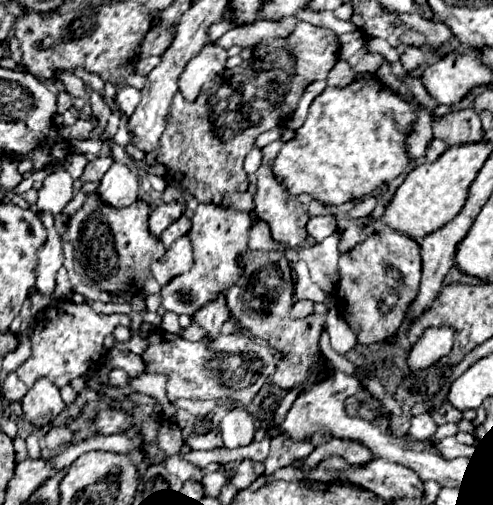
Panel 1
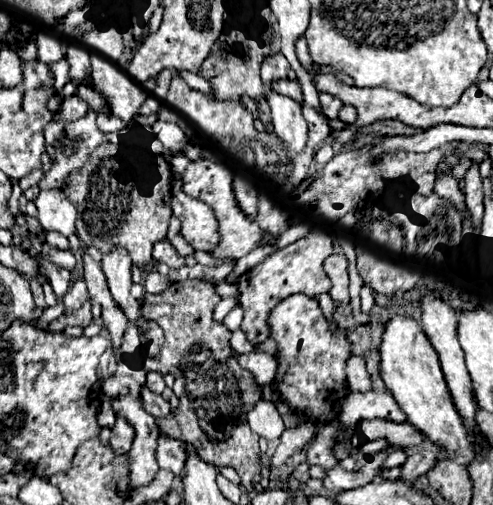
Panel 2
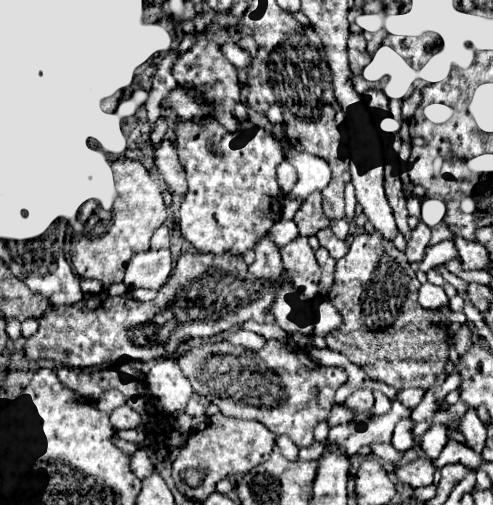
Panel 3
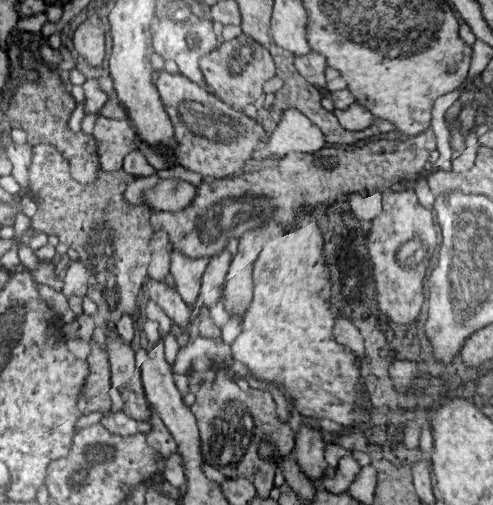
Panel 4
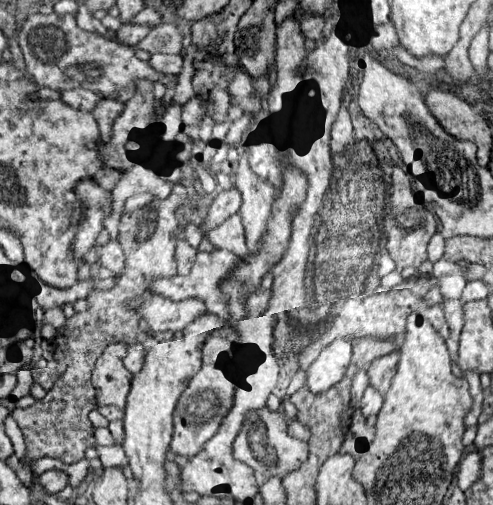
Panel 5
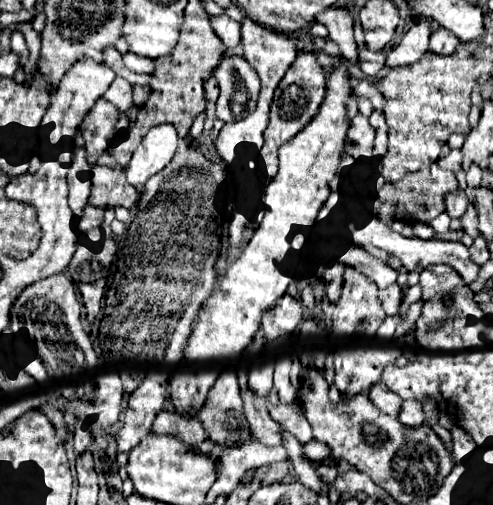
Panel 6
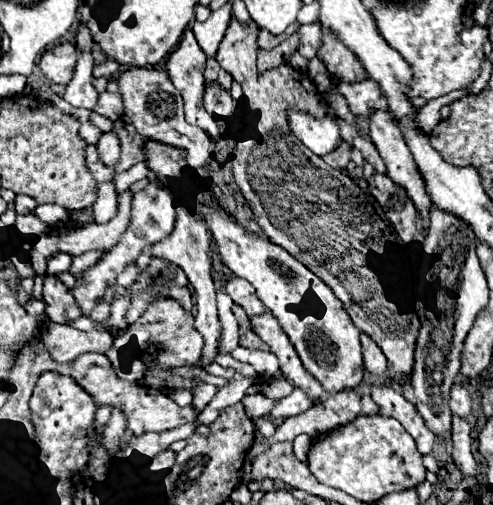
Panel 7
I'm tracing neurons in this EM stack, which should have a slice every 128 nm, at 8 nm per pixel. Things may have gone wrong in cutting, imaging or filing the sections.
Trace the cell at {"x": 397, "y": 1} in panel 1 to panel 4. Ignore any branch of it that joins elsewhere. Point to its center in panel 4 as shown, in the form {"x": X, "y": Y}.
{"x": 309, "y": 452}

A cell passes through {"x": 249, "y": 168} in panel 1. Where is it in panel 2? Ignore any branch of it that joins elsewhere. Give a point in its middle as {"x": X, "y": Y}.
{"x": 234, "y": 319}

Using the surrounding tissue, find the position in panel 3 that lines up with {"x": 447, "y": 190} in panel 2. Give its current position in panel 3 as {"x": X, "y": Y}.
{"x": 28, "y": 299}

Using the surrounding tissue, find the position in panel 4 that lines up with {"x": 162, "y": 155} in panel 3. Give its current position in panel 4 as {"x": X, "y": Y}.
{"x": 357, "y": 328}

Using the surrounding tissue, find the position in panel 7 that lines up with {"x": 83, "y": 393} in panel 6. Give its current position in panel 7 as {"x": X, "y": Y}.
{"x": 440, "y": 381}

